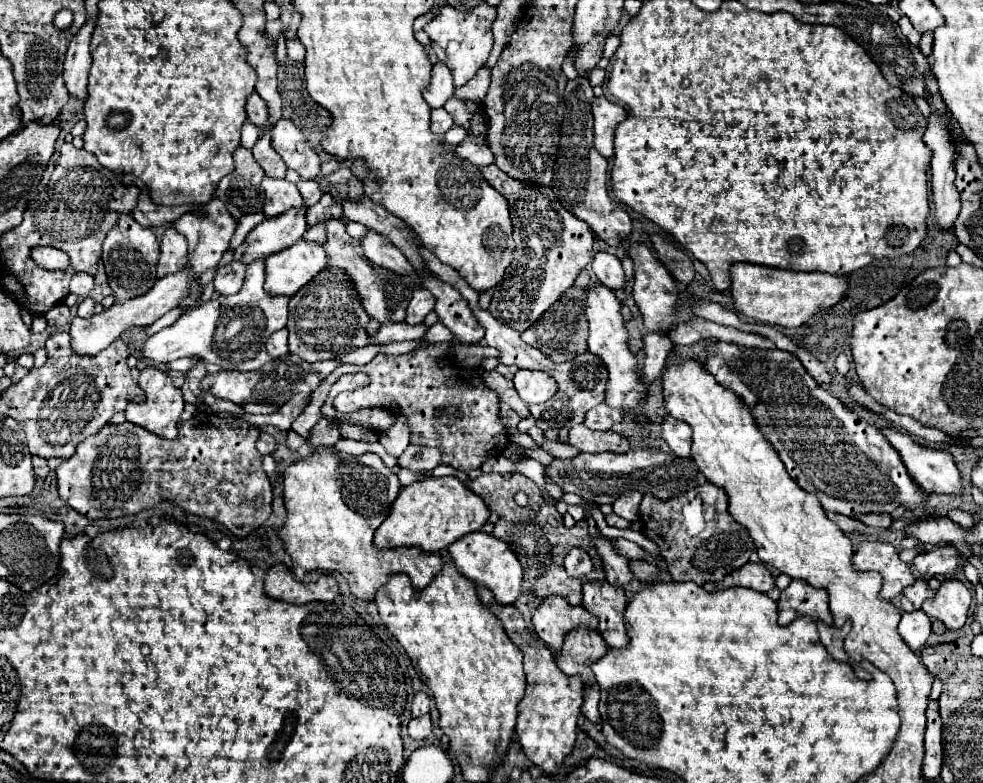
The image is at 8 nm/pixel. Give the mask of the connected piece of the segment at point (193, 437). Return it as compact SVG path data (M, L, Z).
M196 413L195 418L179 422L179 434L174 440L165 440L149 434L143 428L123 422L119 426L105 426L93 438L81 442L73 458L57 466L59 498L89 520L135 516L159 502L175 502L185 514L195 514L223 524L233 536L245 538L261 526L271 514L271 486L263 470L263 458L255 448L259 428L240 418L223 418L213 413Z

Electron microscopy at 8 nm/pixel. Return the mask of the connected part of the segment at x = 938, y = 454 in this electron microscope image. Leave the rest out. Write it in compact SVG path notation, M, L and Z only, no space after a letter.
M889 426L881 428L885 438L891 442L891 446L901 454L901 460L909 472L909 476L913 478L913 482L925 490L925 492L939 492L939 494L961 494L961 474L957 470L957 466L953 464L953 456L945 450L933 450L933 448L925 448L921 444L917 444L909 434L893 430Z

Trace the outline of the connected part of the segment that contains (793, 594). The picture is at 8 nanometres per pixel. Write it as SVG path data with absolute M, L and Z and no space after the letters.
M791 580L789 588L781 592L777 604L779 604L779 626L789 626L789 622L793 622L799 616L815 618L815 622L821 620L827 626L833 626L833 616L827 604L827 592L811 588L801 580Z

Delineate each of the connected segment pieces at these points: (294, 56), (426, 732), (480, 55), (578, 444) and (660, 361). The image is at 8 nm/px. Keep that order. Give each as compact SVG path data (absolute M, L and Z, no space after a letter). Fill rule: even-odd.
M293 38L293 40L287 40L287 54L291 60L303 60L305 58L305 48L301 46L301 40L299 38Z
M429 714L413 718L407 728L409 728L409 736L413 740L427 740L427 738L431 738L431 718L429 718Z
M481 4L475 10L467 10L467 12L461 12L453 6L443 6L439 16L423 28L431 38L431 48L433 48L435 56L445 66L449 66L453 80L457 82L455 88L467 84L477 74L477 70L485 66L485 62L491 54L491 48L493 48L491 24L493 24L495 16L497 16L497 8L493 8L489 4Z
M577 424L573 428L569 428L569 440L567 444L575 446L581 452L613 452L613 454L623 454L629 450L629 442L615 434L615 432L595 432L589 430L585 424Z
M647 334L643 336L645 342L645 366L643 366L643 382L649 386L655 374L661 374L663 366L665 366L665 358L669 356L669 352L673 350L673 342L667 336L661 334Z

